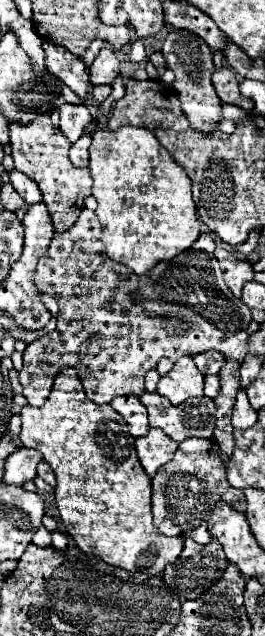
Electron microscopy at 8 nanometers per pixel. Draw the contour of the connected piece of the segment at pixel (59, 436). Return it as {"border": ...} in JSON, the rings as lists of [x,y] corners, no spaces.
{"border":[[[63,368],[57,374],[51,394],[43,406],[23,406],[21,408],[21,432],[19,438],[23,446],[35,448],[43,454],[43,460],[51,466],[57,476],[55,500],[59,508],[59,516],[75,540],[75,544],[87,552],[95,554],[107,564],[115,568],[123,568],[129,572],[145,572],[145,574],[161,574],[167,564],[173,564],[183,548],[181,538],[165,538],[159,534],[151,520],[151,478],[143,472],[143,466],[137,458],[135,438],[127,432],[127,422],[119,412],[111,408],[111,404],[95,404],[85,396],[81,380],[75,368]]]}

